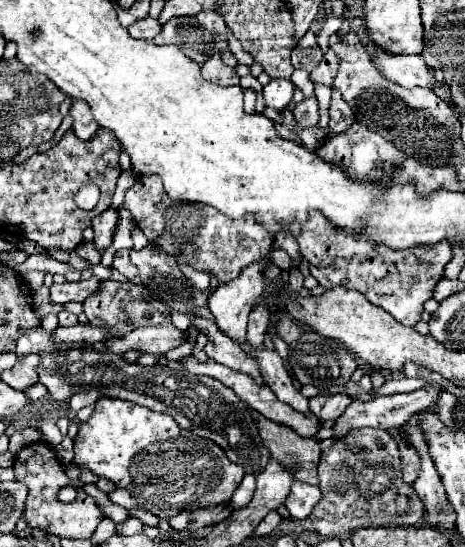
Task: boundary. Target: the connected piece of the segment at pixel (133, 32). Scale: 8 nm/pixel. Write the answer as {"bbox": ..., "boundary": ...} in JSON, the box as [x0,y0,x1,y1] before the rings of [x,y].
{"bbox":[128,18,162,40],"boundary":[[[144,18],[144,20],[138,20],[138,24],[130,24],[128,26],[128,32],[132,38],[140,38],[140,40],[152,40],[154,36],[158,36],[162,30],[162,26],[158,24],[158,20],[154,18]]]}

